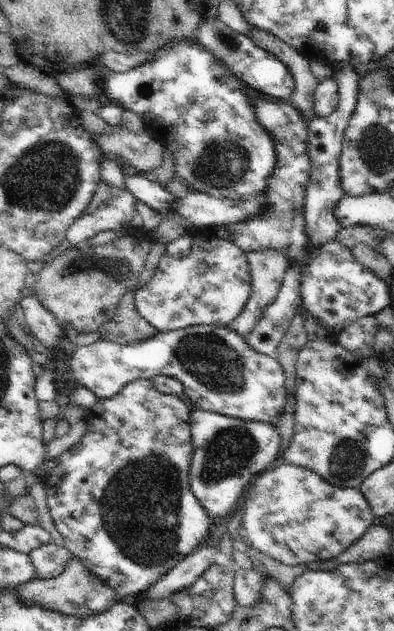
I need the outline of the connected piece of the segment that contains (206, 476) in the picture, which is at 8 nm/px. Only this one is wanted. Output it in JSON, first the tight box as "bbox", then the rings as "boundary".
{"bbox":[189,408,281,516],"boundary":[[[194,408],[189,417],[189,424],[192,434],[192,445],[195,452],[189,469],[189,478],[192,493],[204,506],[204,509],[211,516],[226,516],[230,510],[234,510],[236,503],[242,503],[242,491],[264,473],[268,468],[278,461],[281,437],[276,426],[263,421],[246,421],[206,411],[205,409]]]}

